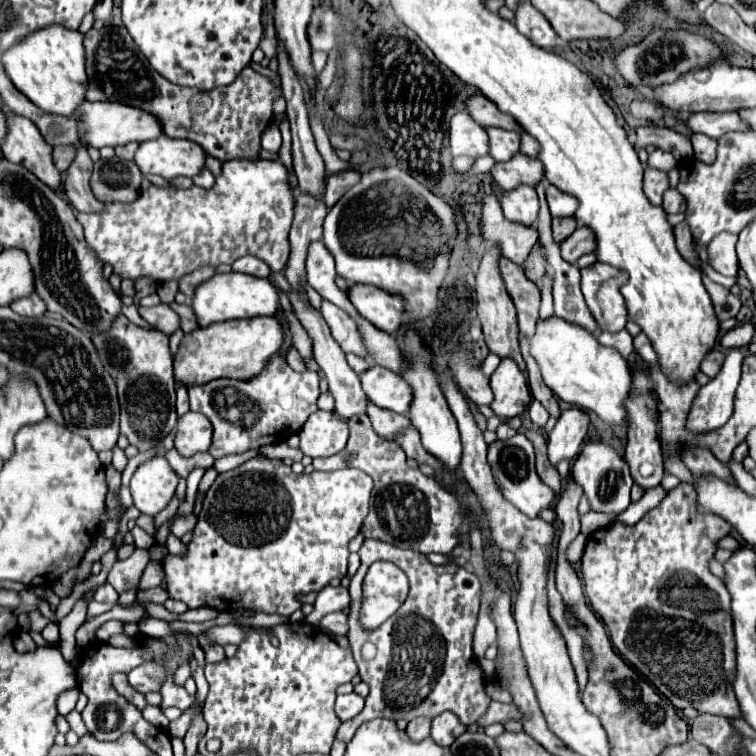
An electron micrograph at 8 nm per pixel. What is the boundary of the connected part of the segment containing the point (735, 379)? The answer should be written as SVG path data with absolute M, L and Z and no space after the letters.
M731 348L725 354L721 370L705 386L699 388L699 394L691 406L687 428L695 434L721 428L733 414L733 396L741 380L743 352Z

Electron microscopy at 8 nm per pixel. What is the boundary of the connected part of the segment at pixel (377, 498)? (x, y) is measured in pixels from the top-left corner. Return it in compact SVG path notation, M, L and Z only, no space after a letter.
M361 414L357 418L349 418L349 442L347 446L329 458L317 458L313 460L313 468L315 470L339 470L339 468L359 468L363 472L367 472L373 478L373 492L371 492L371 500L369 500L369 514L363 520L361 532L365 538L373 538L373 540L381 540L381 542L389 542L393 546L399 548L407 548L407 550L417 550L419 554L429 554L429 552L439 552L439 554L449 554L455 546L457 546L457 526L461 524L461 516L459 516L459 502L457 498L443 490L433 478L425 476L419 468L411 468L407 466L405 460L405 452L401 450L401 446L397 446L397 442L385 440L381 438L371 422L369 416Z

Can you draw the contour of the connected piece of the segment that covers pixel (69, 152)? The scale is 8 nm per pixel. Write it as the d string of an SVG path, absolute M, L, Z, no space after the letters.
M57 146L57 148L53 148L53 162L57 164L59 172L65 172L73 158L75 158L75 150L71 146Z

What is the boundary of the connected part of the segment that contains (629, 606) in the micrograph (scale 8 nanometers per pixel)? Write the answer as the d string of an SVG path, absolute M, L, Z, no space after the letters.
M681 482L677 488L669 490L667 496L659 502L659 506L649 510L635 526L609 524L607 528L601 528L601 530L593 532L587 540L585 554L581 558L581 574L583 574L583 584L585 584L585 596L591 604L591 608L595 610L595 614L607 626L609 638L611 638L615 650L631 666L635 666L665 698L669 698L675 708L683 710L687 706L693 706L697 712L709 712L709 714L717 714L717 716L725 716L725 718L739 718L741 710L739 710L737 698L731 690L731 682L733 682L733 676L735 676L735 642L733 642L733 618L731 618L731 608L729 608L729 592L727 592L725 584L709 572L709 560L715 554L715 542L719 538L727 536L729 530L731 530L731 526L723 518L717 518L713 514L697 514L697 510L695 510L695 490L693 490L691 484Z

